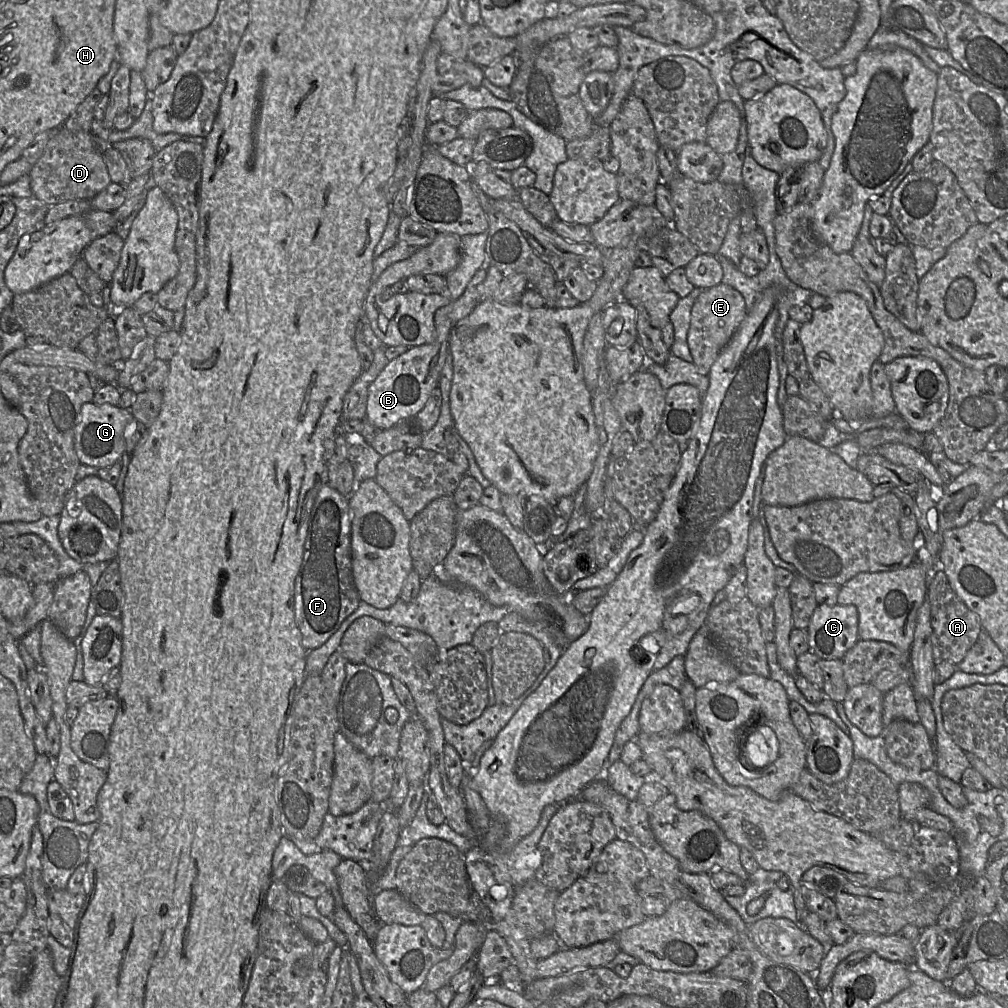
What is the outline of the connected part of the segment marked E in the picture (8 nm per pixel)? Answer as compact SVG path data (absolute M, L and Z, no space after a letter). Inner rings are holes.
M719 283L703 289L691 309L687 342L697 372L707 375L720 352L728 344L733 334L747 314L743 296L729 285Z

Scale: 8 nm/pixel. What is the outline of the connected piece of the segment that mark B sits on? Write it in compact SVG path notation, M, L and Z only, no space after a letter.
M453 301L436 310L434 324L436 339L429 344L410 347L405 353L389 361L368 387L365 420L380 430L394 427L400 420L415 417L425 406L439 378L448 352L452 328L450 313Z

